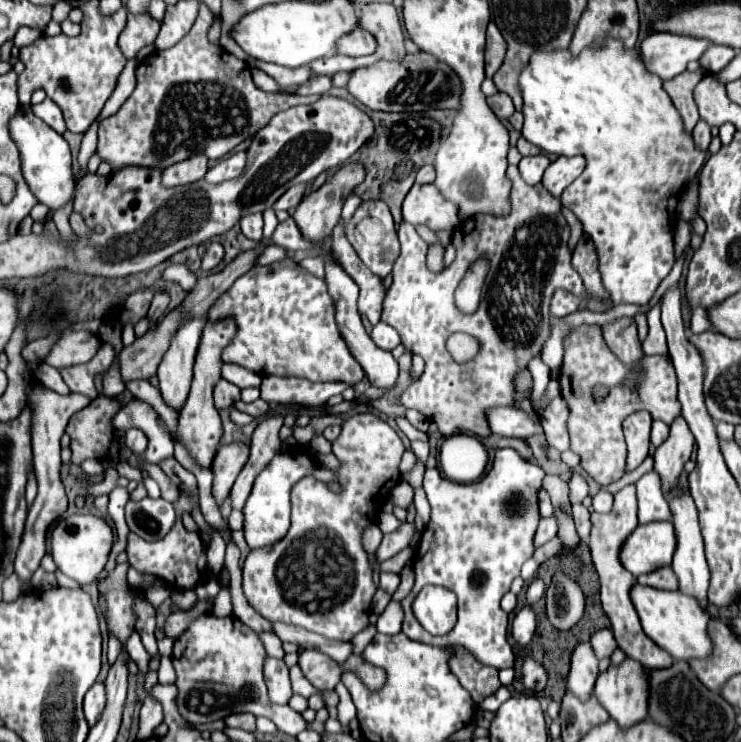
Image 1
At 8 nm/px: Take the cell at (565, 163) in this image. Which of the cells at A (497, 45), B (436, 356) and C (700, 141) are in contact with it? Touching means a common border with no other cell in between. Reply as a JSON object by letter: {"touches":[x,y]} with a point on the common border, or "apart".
{"A":"apart","B":{"touches":[549,190]},"C":"apart"}

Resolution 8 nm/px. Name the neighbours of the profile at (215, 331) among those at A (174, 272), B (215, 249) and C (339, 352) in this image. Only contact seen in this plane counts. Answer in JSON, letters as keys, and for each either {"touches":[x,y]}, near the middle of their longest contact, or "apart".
{"A":"apart","B":"apart","C":{"touches":[231,337]}}

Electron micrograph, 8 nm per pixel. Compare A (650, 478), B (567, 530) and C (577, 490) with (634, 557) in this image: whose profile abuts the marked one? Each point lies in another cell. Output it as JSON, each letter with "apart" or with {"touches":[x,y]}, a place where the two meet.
{"A":{"touches":[655,520]},"B":"apart","C":"apart"}

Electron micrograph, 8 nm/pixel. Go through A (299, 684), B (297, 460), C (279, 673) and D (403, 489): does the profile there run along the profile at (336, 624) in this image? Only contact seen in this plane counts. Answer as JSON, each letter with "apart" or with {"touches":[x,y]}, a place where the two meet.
{"A":"apart","B":{"touches":[290,515]},"C":"apart","D":{"touches":[392,488]}}

